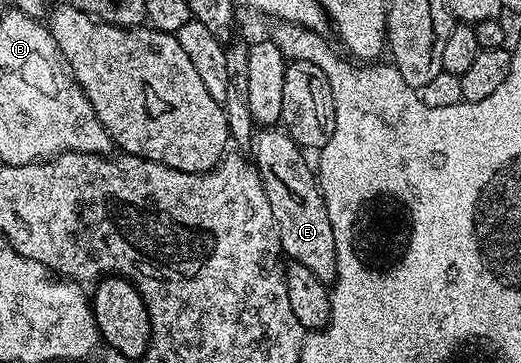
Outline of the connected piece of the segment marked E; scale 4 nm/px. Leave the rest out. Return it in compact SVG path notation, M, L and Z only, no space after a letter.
M278 127L261 130L252 142L252 160L258 166L258 174L264 183L264 191L268 195L268 203L272 206L272 219L276 219L276 231L282 240L283 254L290 261L304 263L312 275L324 282L333 282L338 276L336 267L336 239L332 235L332 219L328 219L328 207L322 198L322 189L318 186L315 170L306 162L307 154L301 145L297 145L291 137Z

